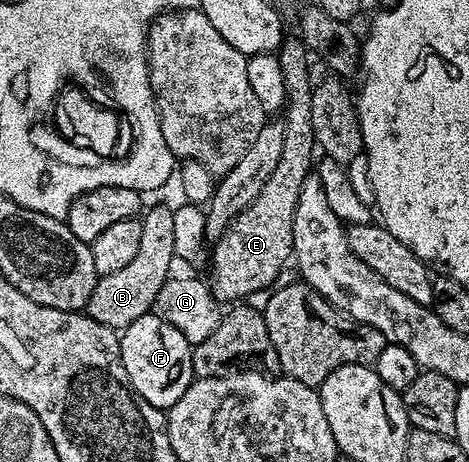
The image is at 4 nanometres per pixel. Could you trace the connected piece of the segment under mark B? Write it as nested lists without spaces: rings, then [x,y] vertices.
[[[155,206],[147,212],[141,218],[141,248],[137,248],[137,256],[133,256],[133,260],[129,260],[129,264],[118,272],[102,275],[85,307],[86,314],[97,320],[97,324],[105,324],[117,332],[133,324],[133,320],[141,320],[141,316],[152,313],[157,292],[161,292],[173,274],[171,262],[176,261],[173,246],[174,209],[171,206]]]

